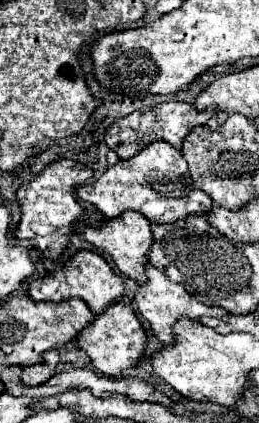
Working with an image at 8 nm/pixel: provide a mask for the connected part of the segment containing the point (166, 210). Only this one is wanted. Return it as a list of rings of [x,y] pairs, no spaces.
[[[165,141],[149,143],[131,159],[117,161],[97,181],[81,185],[77,189],[77,197],[93,203],[109,219],[127,209],[133,209],[143,213],[151,223],[171,223],[193,213],[205,215],[205,211],[209,211],[209,207],[213,205],[207,193],[193,187],[189,167],[181,151]]]

